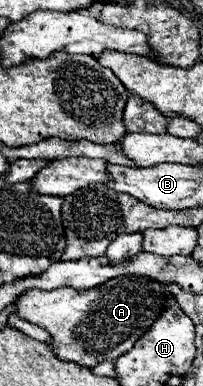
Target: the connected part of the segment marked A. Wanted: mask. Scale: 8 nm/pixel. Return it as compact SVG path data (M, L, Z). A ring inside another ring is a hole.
M120 276L88 290L76 290L70 286L48 292L28 290L16 300L16 314L52 334L52 350L56 356L90 368L104 360L116 362L118 356L128 352L132 344L160 318L166 300L168 292L164 284L144 276Z

